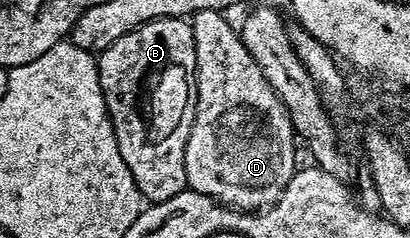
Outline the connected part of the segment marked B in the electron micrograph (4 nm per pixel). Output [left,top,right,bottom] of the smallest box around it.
[97,19,199,203]

